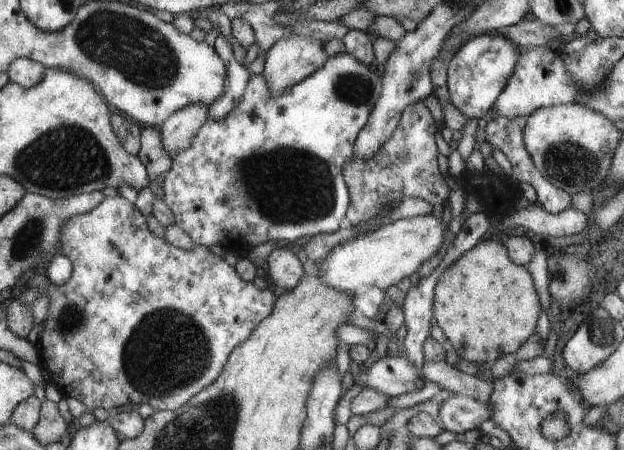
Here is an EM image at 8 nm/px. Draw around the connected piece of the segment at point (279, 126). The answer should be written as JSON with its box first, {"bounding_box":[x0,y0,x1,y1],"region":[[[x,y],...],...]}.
{"bounding_box":[161,52,380,251],"region":[[[346,52],[327,57],[320,68],[317,68],[311,75],[297,82],[294,87],[290,87],[277,97],[268,90],[266,80],[261,74],[250,75],[236,108],[229,112],[222,121],[208,120],[205,122],[195,134],[195,138],[192,139],[191,147],[177,152],[171,158],[170,169],[165,172],[161,187],[163,188],[162,201],[174,215],[173,224],[183,230],[196,245],[208,247],[212,244],[238,244],[244,251],[251,250],[254,246],[258,246],[267,240],[292,242],[297,238],[311,237],[321,232],[336,232],[339,226],[344,224],[343,216],[350,206],[347,183],[342,177],[343,164],[352,156],[356,135],[366,126],[372,107],[375,106],[376,99],[379,98],[380,91],[380,76],[370,72],[368,66]]]}

